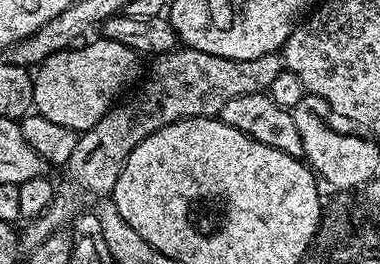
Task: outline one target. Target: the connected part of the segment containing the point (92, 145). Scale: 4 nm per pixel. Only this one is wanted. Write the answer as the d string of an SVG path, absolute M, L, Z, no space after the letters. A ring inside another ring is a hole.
M179 47L173 49L171 53L159 53L151 61L154 62L151 63L147 73L145 70L140 84L133 90L135 93L130 98L127 96L111 105L109 111L96 124L79 136L76 151L72 151L68 168L70 168L71 179L84 192L102 193L98 195L113 194L116 179L120 175L128 155L132 155L132 151L136 151L136 147L140 143L144 143L144 139L148 139L148 135L160 131L160 127L168 127L172 123L193 117L217 117L220 107L224 107L224 103L228 103L228 99L236 99L236 95L265 93L272 87L276 75L284 72L281 52L260 55L260 59L233 61L224 59L220 55L208 55L204 51Z

